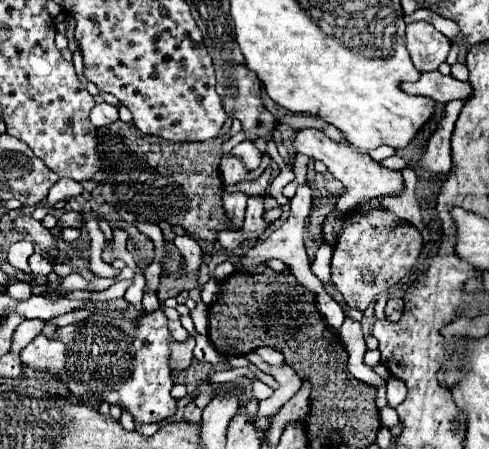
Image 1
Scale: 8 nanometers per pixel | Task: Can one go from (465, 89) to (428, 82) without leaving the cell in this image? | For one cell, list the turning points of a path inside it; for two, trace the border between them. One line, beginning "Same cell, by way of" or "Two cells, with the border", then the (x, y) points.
Same cell, by way of (446, 89)

